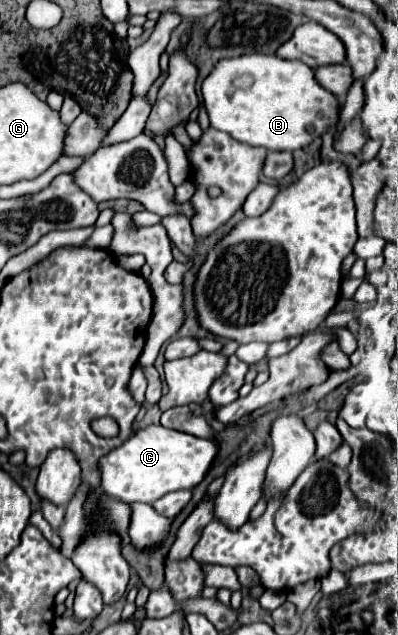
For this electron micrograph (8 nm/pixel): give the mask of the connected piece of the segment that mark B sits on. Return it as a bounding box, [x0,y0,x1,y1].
[203,53,341,151]

